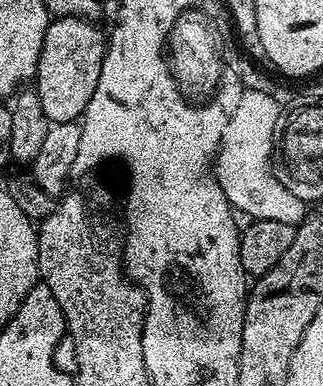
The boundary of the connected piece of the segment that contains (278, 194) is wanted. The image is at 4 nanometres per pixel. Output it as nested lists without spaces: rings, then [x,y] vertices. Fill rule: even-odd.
[[[245,88],[244,94],[238,99],[238,107],[234,107],[234,115],[226,123],[226,131],[220,140],[219,150],[214,158],[214,176],[222,187],[226,199],[232,204],[233,210],[245,213],[245,218],[274,219],[278,223],[299,225],[306,216],[306,203],[298,199],[298,195],[290,195],[282,183],[272,173],[272,144],[274,143],[274,127],[282,112],[281,102],[276,102],[264,89]]]

